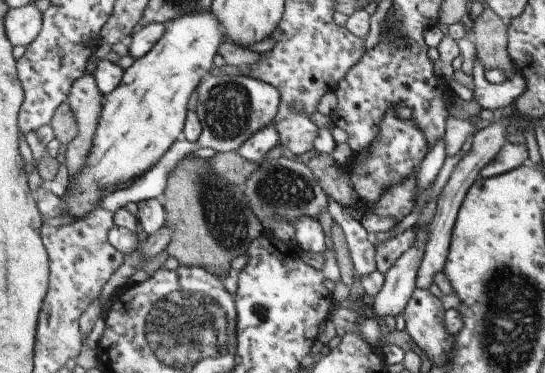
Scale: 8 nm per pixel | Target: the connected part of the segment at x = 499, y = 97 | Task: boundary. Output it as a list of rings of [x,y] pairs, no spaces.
[[[475,56],[471,68],[473,89],[472,98],[479,105],[480,110],[507,108],[511,102],[524,91],[525,81],[518,72],[511,72],[501,84],[488,83],[484,77],[481,61]]]

